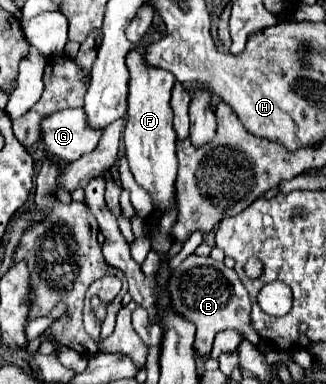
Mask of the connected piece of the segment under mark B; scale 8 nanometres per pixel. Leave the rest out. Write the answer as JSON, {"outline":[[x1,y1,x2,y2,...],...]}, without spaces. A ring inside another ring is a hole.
{"outline":[[197,254,187,256,169,276,169,304,177,308,179,316,185,316,185,320,195,324,195,352,199,356,209,356,213,338,221,330,235,328,245,334,245,338,251,344,259,344,257,332,249,324,249,312,251,302,247,300,245,286,237,278,235,270,227,268,223,262,217,264,213,258,203,258]]}

